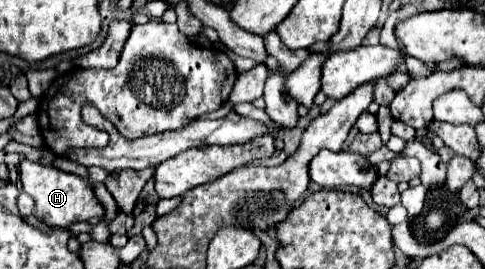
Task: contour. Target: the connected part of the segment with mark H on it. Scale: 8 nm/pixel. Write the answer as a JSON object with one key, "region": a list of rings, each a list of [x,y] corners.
{"region":[[[24,159],[20,163],[20,181],[24,185],[24,191],[36,201],[34,215],[50,227],[68,227],[76,221],[88,221],[92,217],[104,215],[104,207],[94,195],[92,183],[84,177],[64,173],[56,167],[48,167],[48,165],[40,165]]]}

